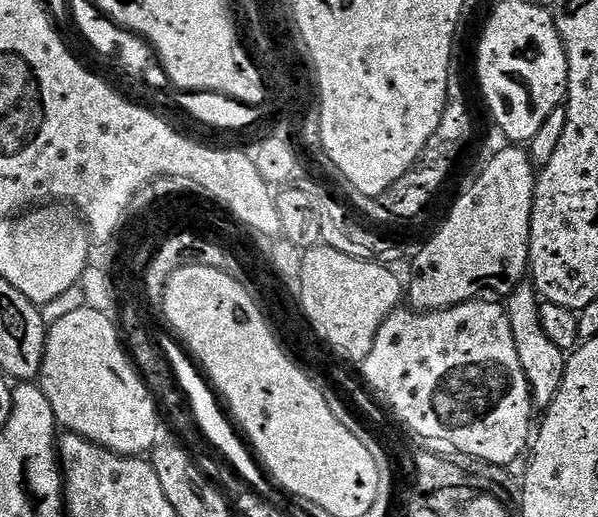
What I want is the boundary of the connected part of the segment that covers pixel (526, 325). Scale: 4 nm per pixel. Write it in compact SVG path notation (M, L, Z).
M524 281L519 288L506 296L505 306L509 325L513 329L513 345L517 345L517 358L521 361L521 369L525 369L525 377L531 386L531 402L536 408L546 409L557 397L557 389L561 389L561 381L565 377L567 368L567 355L545 334L541 329L541 313L539 304L541 300L532 284Z

